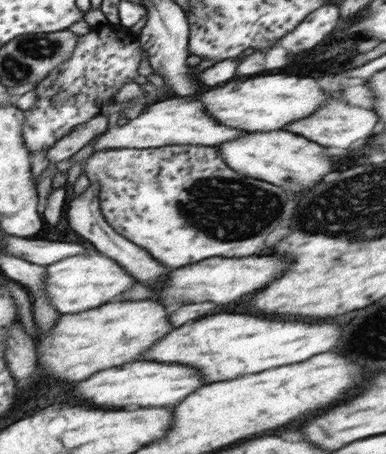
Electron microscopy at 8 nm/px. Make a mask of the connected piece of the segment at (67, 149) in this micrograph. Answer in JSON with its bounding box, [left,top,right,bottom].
[46,113,109,165]

